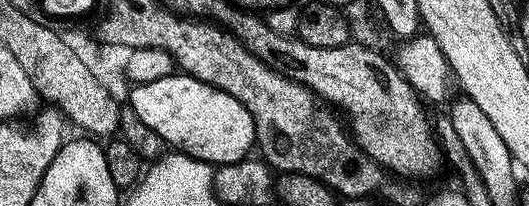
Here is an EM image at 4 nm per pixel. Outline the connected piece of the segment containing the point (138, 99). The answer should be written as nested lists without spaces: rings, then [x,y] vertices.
[[[172,76],[160,79],[155,83],[134,85],[131,107],[138,113],[140,120],[154,129],[174,151],[188,154],[199,161],[210,162],[215,167],[246,161],[249,149],[257,146],[255,120],[251,120],[251,112],[239,104],[227,92],[219,92],[207,84],[188,76]]]

